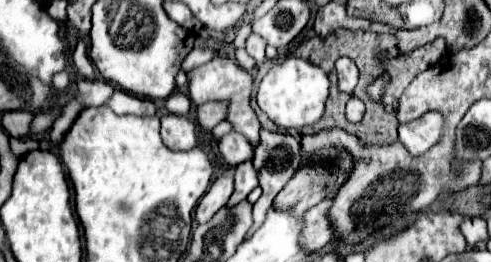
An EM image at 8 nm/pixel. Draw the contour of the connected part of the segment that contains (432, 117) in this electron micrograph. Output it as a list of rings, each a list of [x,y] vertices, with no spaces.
[[[427,112],[421,118],[399,126],[399,140],[411,156],[421,156],[441,140],[443,124],[445,118],[441,112]]]

